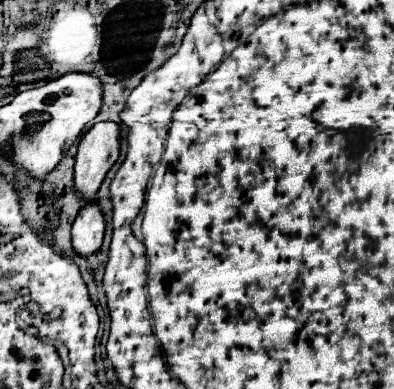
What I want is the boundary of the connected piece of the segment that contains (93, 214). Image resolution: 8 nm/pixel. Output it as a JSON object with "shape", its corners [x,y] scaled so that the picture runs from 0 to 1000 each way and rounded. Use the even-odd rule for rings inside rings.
{"shape":[[[218,524],[183,576],[183,638],[198,658],[223,663],[259,632],[264,560],[249,524]]]}

